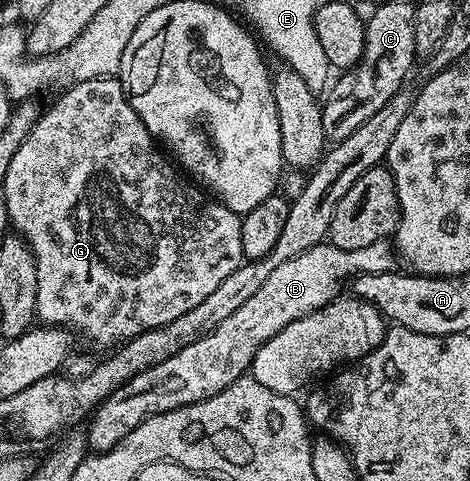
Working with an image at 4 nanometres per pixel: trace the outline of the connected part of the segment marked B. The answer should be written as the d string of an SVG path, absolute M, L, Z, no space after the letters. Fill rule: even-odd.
M376 240L371 242L371 246L363 246L359 250L339 250L328 242L311 246L311 250L303 250L303 254L291 258L291 262L283 262L283 266L278 266L269 275L267 282L263 282L260 290L252 298L247 298L247 303L239 306L239 310L235 310L235 314L231 314L231 318L226 318L219 326L215 326L215 330L211 330L211 334L199 338L199 342L191 342L191 346L183 346L183 350L179 350L179 354L174 354L172 358L167 358L167 362L159 362L159 366L151 366L147 370L135 374L135 378L131 378L122 388L112 392L104 403L93 412L88 421L88 447L93 452L106 452L127 434L131 434L131 430L135 430L135 426L147 422L147 418L182 408L188 404L203 402L215 394L227 390L227 386L231 386L231 382L235 382L252 369L257 349L263 346L263 342L275 338L275 334L279 334L279 330L283 330L283 326L291 326L291 322L338 299L342 295L341 283L344 280L345 283L352 281L353 277L361 276L365 272L367 274L392 272L394 268L395 248L389 240Z

